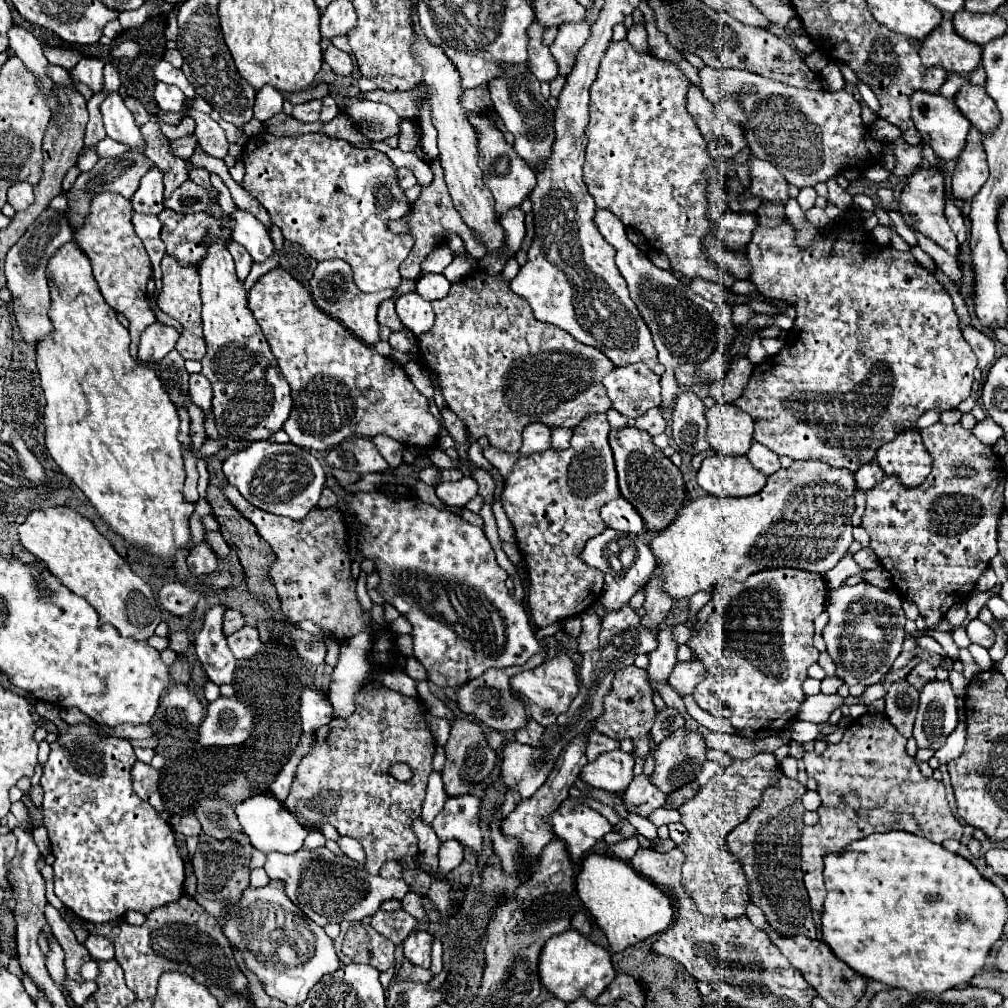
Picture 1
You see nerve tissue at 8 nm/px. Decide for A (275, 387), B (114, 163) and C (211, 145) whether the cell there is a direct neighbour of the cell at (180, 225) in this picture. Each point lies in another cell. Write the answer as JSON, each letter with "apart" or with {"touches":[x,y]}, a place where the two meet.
{"A":{"touches":[208,246]},"B":"apart","C":"apart"}

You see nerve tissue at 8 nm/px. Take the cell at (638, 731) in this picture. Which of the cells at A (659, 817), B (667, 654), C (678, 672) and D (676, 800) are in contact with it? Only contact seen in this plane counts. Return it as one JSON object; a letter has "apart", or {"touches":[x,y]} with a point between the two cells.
{"A":"apart","B":{"touches":[649,681]},"C":"apart","D":"apart"}

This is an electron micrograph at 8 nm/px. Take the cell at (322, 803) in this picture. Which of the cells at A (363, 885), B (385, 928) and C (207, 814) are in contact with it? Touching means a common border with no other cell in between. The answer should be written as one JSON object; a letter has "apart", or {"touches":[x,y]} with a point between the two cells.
{"A":{"touches":[369,871]},"B":"apart","C":"apart"}

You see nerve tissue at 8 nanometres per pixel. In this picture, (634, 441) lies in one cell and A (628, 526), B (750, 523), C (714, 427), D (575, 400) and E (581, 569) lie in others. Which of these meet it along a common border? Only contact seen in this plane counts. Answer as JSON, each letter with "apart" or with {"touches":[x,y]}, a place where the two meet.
{"A":{"touches":[635,510]},"B":{"touches":[676,518]},"C":"apart","D":"apart","E":{"touches":[614,463]}}

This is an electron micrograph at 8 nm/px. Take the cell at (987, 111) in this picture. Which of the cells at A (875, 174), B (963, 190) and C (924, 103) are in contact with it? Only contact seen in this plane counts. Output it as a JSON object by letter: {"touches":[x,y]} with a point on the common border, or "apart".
{"A":"apart","B":{"touches":[977,128]},"C":{"touches":[961,113]}}

